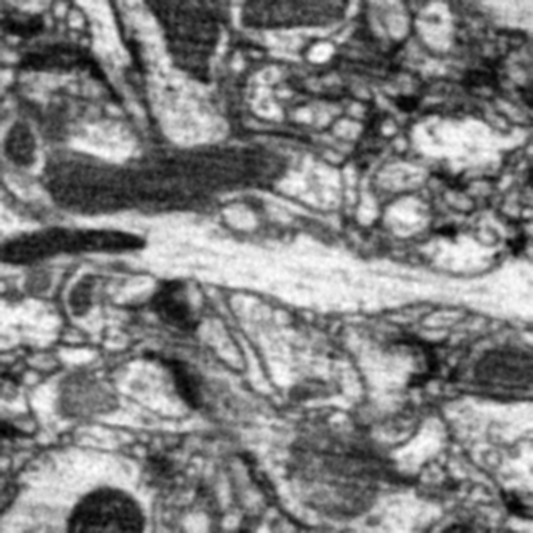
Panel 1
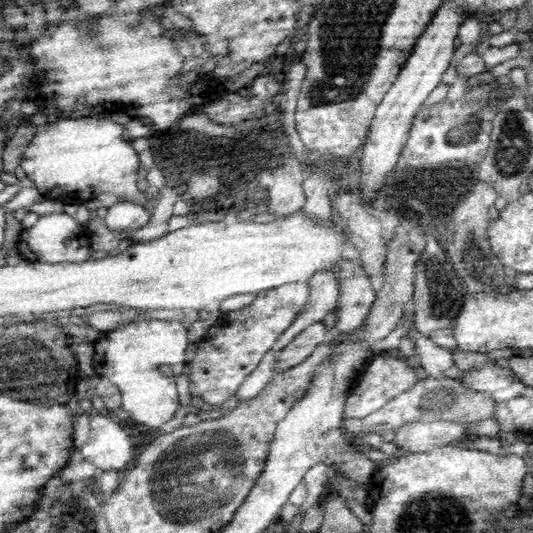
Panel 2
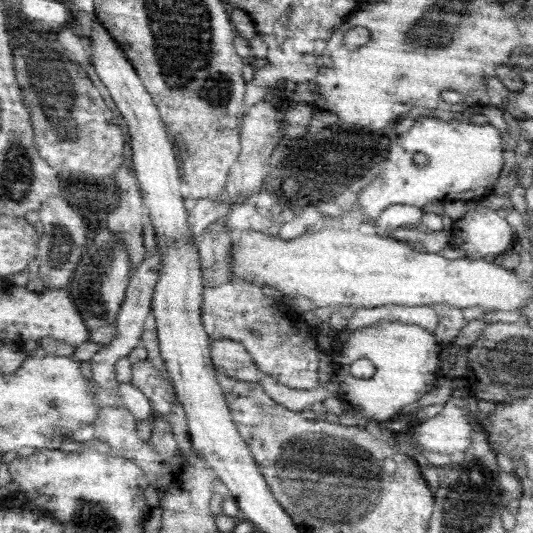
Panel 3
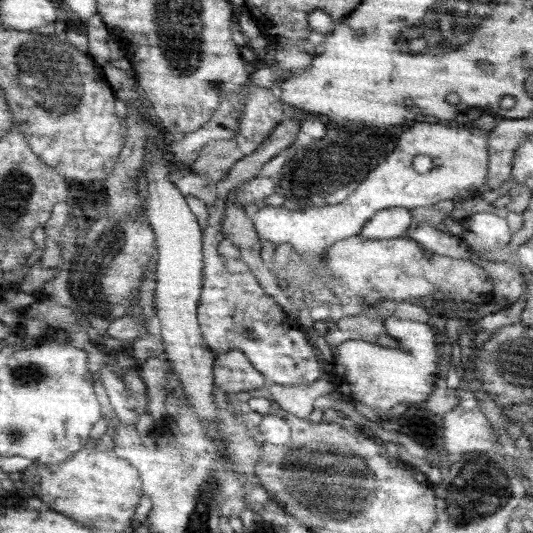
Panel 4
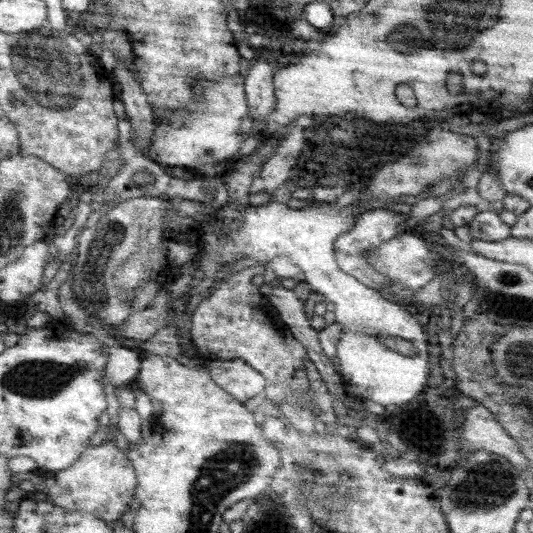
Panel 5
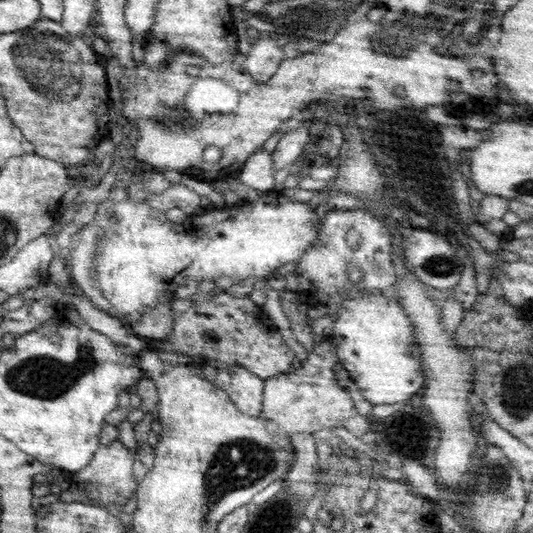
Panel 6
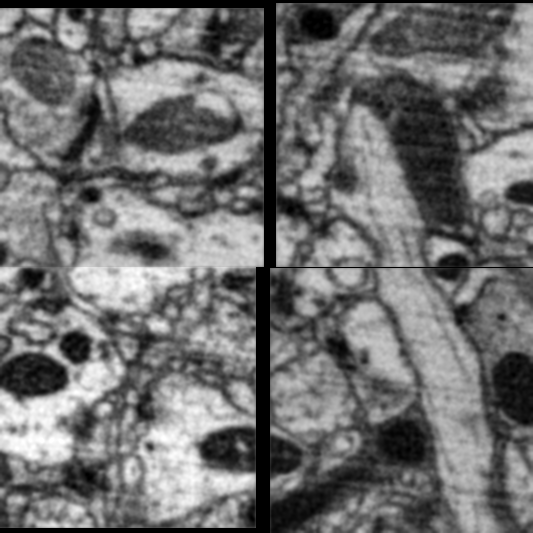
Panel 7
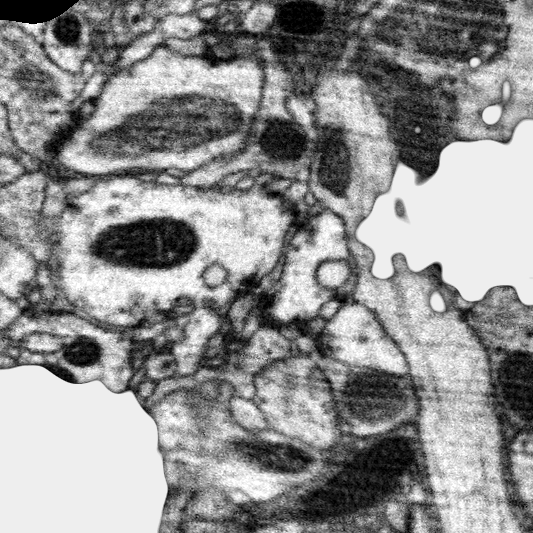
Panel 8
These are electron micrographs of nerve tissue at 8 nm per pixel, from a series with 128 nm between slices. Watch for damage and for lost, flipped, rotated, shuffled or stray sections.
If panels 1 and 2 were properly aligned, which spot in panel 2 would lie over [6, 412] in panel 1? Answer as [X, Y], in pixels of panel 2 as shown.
[530, 414]

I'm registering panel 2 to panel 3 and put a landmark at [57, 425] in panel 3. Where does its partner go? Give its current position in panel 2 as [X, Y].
[475, 427]

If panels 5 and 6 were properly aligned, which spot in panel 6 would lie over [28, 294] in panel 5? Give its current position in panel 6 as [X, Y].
[25, 289]

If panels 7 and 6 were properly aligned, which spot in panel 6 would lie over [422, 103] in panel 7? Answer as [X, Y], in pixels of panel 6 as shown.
[411, 101]

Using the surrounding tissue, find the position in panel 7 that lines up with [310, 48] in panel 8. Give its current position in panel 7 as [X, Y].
[326, 54]

